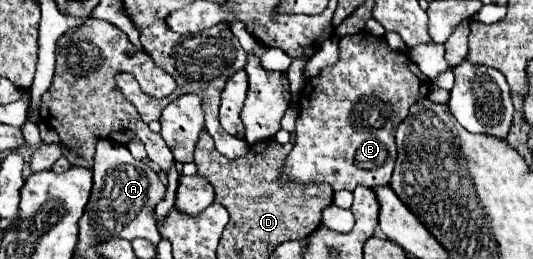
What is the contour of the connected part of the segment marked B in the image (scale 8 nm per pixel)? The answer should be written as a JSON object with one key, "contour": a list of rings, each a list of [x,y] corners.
{"contour":[[[370,33],[342,37],[338,63],[328,69],[322,69],[318,77],[308,79],[300,93],[298,101],[300,113],[296,119],[296,145],[284,161],[280,173],[282,185],[304,187],[328,183],[334,191],[340,189],[354,191],[358,185],[364,187],[388,185],[398,155],[394,133],[398,125],[406,119],[406,113],[410,113],[410,107],[426,99],[428,91],[430,79],[416,67],[416,63],[410,61],[408,55],[392,51],[386,45],[384,37],[374,37]]]}

